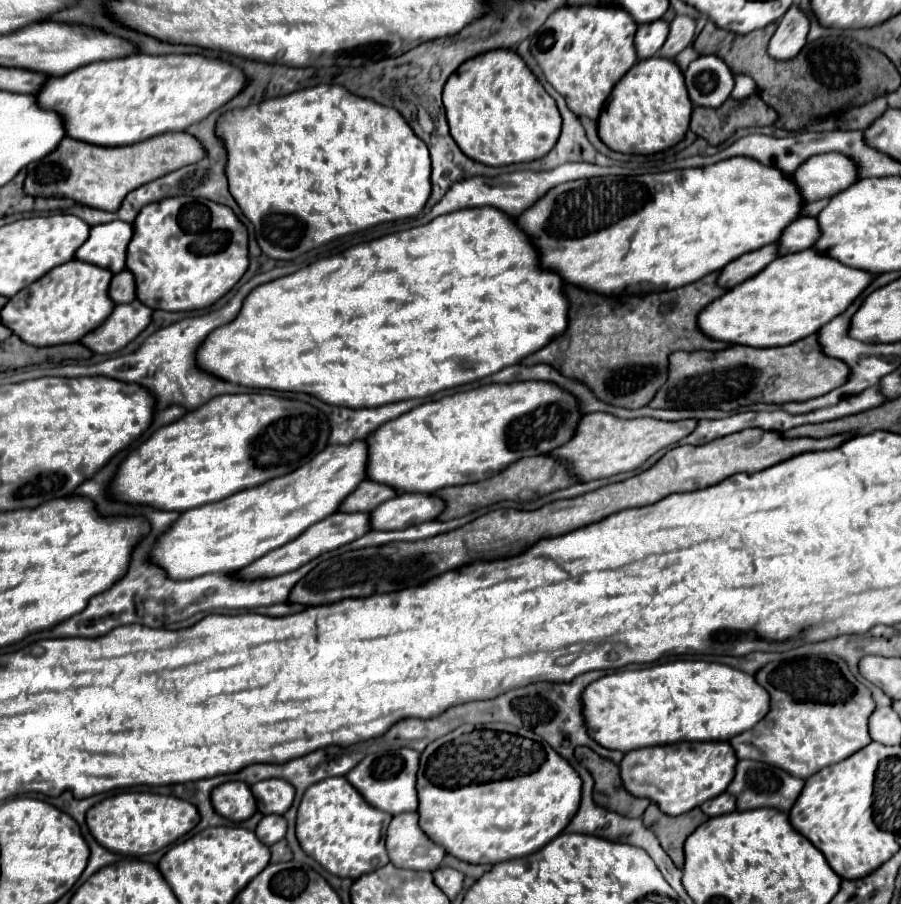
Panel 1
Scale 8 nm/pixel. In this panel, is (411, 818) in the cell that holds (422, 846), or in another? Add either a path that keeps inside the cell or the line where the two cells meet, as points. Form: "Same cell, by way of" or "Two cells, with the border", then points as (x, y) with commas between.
Same cell, by way of (420, 841)

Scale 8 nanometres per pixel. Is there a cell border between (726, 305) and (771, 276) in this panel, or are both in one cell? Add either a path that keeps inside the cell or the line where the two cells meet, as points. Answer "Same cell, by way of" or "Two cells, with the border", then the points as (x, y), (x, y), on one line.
Same cell, by way of (746, 288)

